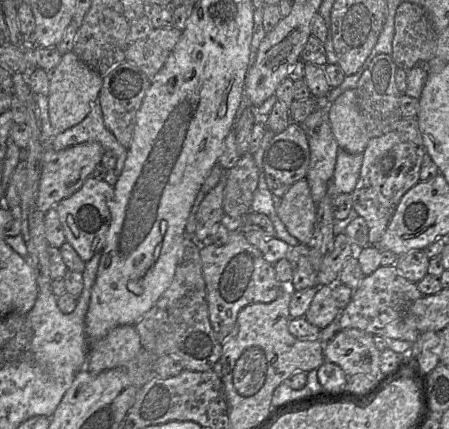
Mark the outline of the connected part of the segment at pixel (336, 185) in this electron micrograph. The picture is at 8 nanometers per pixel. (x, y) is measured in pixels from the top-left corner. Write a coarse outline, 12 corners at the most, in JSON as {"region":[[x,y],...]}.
{"region":[[337,153],[327,194],[351,194],[364,154]]}

